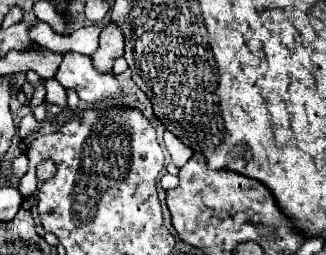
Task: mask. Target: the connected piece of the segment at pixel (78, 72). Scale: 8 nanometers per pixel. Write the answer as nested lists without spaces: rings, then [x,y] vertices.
[[[67,52],[63,56],[55,80],[63,88],[75,90],[79,94],[79,100],[89,106],[97,106],[101,100],[127,96],[121,80],[117,80],[117,74],[113,70],[97,72],[97,68],[93,68],[93,60],[77,52]]]

